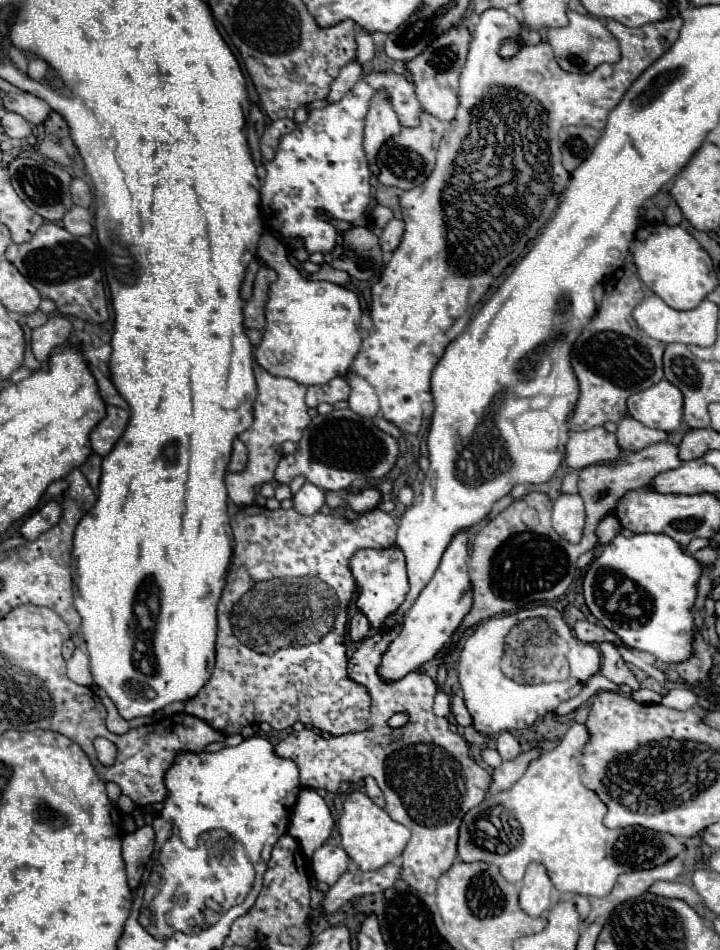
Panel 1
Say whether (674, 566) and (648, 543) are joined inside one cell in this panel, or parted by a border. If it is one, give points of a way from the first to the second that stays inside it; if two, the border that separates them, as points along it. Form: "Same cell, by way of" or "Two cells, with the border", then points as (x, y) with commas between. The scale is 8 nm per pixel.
Same cell, by way of (659, 560)

